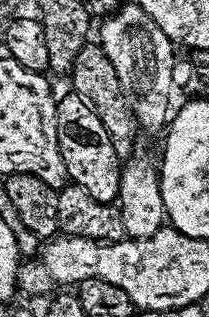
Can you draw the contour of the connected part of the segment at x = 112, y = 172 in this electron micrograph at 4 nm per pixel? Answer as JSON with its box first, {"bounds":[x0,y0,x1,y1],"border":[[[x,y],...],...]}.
{"bounds":[56,93,122,204],"border":[[[68,93],[56,100],[56,124],[58,125],[58,145],[62,161],[66,165],[69,180],[75,186],[86,189],[94,201],[115,204],[120,194],[120,172],[122,160],[115,155],[106,131],[98,114],[82,95]]]}

